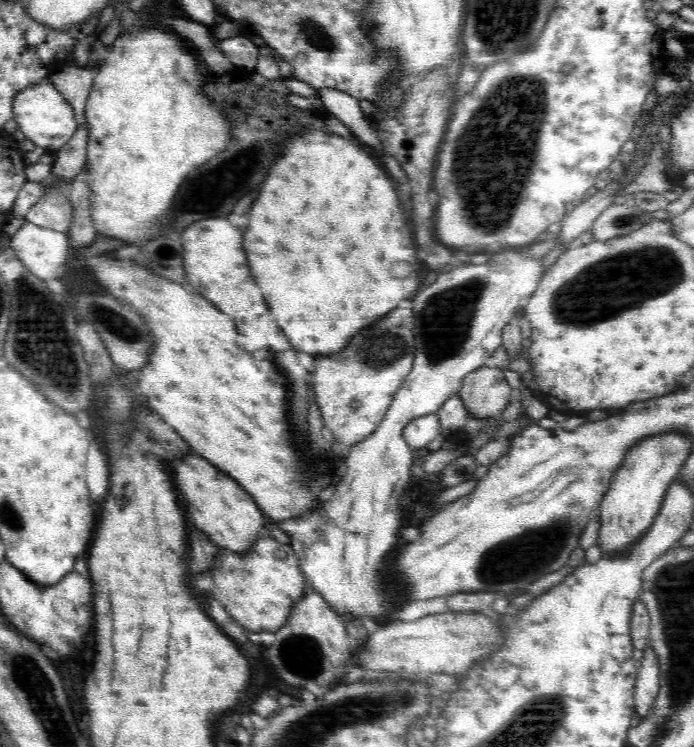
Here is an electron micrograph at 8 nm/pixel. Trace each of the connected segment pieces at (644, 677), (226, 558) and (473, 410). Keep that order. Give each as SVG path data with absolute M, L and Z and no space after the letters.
M651 645L640 653L638 678L634 686L634 702L640 719L650 716L660 688L660 665Z
M268 534L258 538L254 546L246 550L242 556L238 556L237 552L232 554L228 550L220 550L220 558L216 562L216 568L210 572L210 578L214 580L214 591L206 593L210 594L208 598L216 598L226 608L226 612L236 622L232 624L232 628L244 628L244 630L270 632L278 630L286 622L286 616L290 614L294 602L298 602L309 590L308 579L300 568L299 558L293 547L276 541Z
M484 366L463 379L458 395L471 417L495 419L508 406L511 388L503 371Z

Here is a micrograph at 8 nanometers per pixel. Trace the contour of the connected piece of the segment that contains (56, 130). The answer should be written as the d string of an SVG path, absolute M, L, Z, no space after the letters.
M48 78L20 90L14 96L12 106L13 119L17 122L19 136L30 139L38 149L53 152L62 148L78 128L78 123L74 119L74 108Z

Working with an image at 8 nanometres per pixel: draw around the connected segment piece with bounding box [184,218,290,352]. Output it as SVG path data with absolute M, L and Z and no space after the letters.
M208 218L204 222L192 224L186 234L184 246L184 270L186 280L194 286L196 294L202 294L206 300L214 300L212 304L218 306L226 315L231 315L238 324L242 324L242 346L244 350L278 350L286 351L286 334L276 328L274 314L270 314L258 284L250 278L250 270L246 266L246 252L242 248L242 230L232 226L228 218Z

